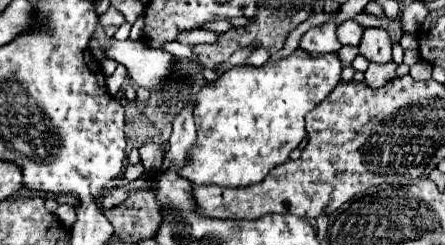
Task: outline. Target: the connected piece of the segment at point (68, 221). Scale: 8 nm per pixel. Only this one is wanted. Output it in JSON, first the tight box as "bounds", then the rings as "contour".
{"bounds":[55,205,75,227],"contour":[[[59,205],[59,209],[57,209],[55,215],[59,217],[59,221],[61,221],[65,227],[71,227],[71,225],[75,223],[75,209],[73,209],[71,205]]]}

